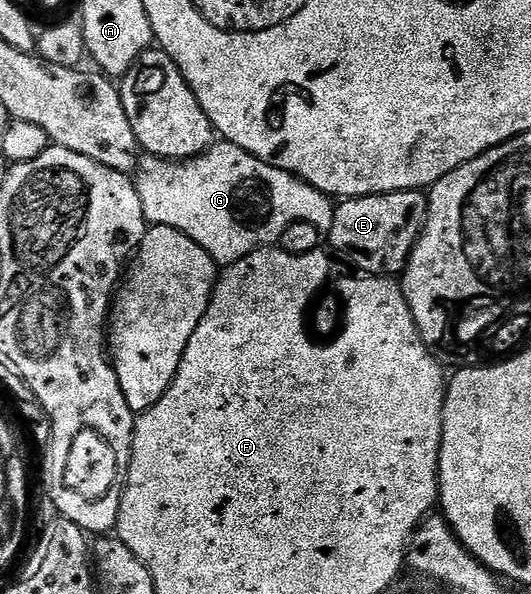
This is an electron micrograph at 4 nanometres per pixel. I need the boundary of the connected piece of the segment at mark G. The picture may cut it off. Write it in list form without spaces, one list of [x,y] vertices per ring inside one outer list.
[[[213,142],[201,156],[191,156],[188,160],[162,160],[159,156],[145,155],[139,161],[134,173],[134,183],[140,195],[145,221],[149,225],[170,226],[174,230],[186,234],[186,238],[198,242],[198,246],[202,246],[202,250],[206,250],[206,254],[210,254],[217,265],[220,266],[238,262],[242,258],[249,256],[251,252],[257,252],[262,246],[275,245],[282,238],[286,226],[290,226],[294,222],[310,222],[310,226],[317,228],[321,234],[326,234],[334,222],[334,214],[336,213],[333,197],[327,196],[325,192],[318,190],[314,186],[310,186],[305,180],[300,179],[299,176],[294,175],[292,172],[270,166],[266,162],[254,158],[246,150],[227,142]]]

